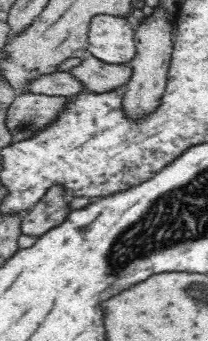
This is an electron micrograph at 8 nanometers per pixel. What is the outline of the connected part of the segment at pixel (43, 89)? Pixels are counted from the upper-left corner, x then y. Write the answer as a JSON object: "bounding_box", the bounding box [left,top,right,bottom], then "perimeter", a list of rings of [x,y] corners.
{"bounding_box":[27,71,86,97],"perimeter":[[[66,71],[43,74],[27,84],[28,93],[48,96],[73,97],[75,94],[83,93],[86,89],[80,80]]]}

